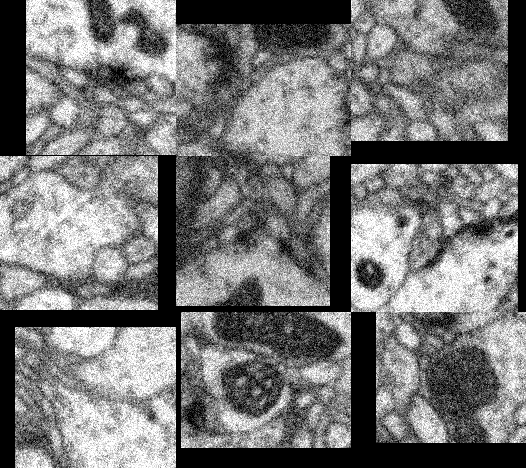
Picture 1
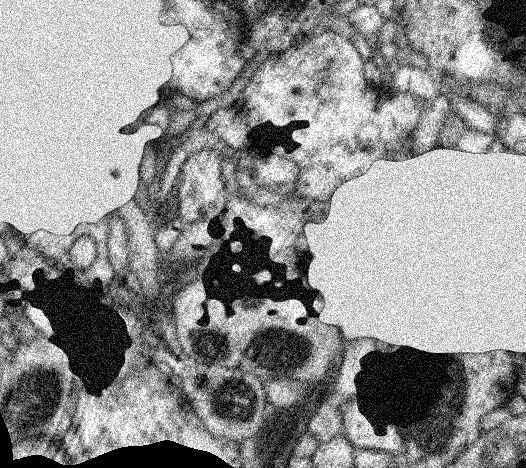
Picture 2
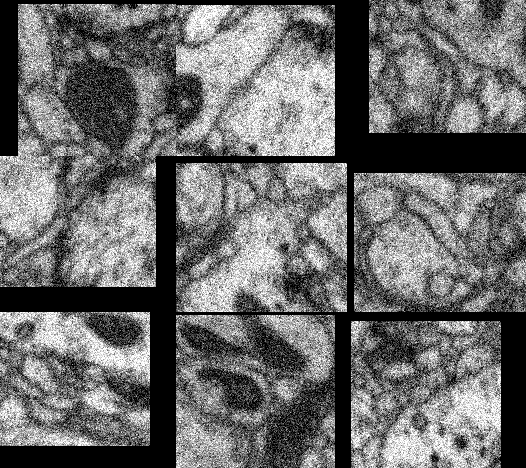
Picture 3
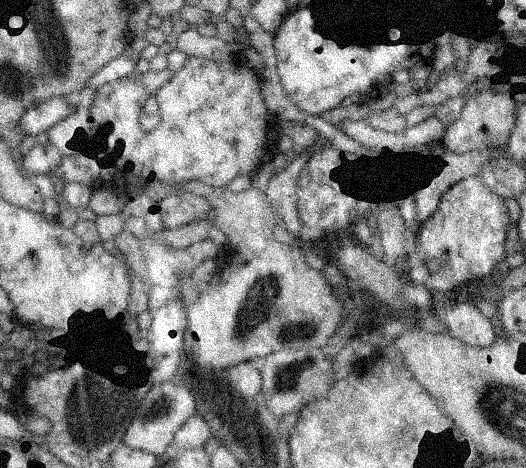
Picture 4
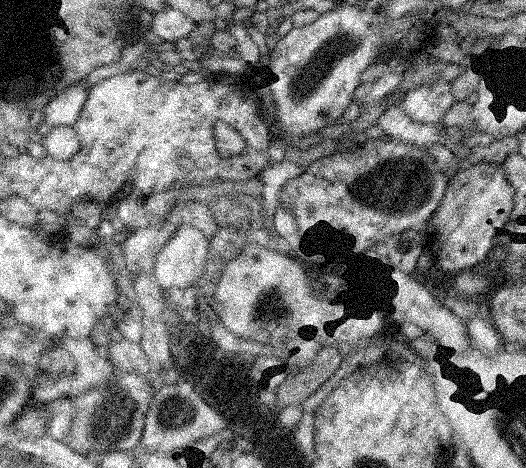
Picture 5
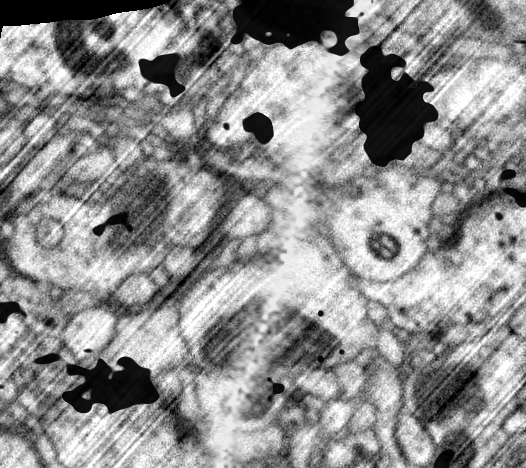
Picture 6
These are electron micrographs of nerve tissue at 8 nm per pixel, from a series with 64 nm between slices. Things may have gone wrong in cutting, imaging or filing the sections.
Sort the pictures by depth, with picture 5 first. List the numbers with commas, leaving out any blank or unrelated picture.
5, 4, 3, 2, 1, 6

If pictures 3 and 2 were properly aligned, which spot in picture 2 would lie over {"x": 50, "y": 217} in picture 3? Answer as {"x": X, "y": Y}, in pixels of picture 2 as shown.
{"x": 233, "y": 82}

